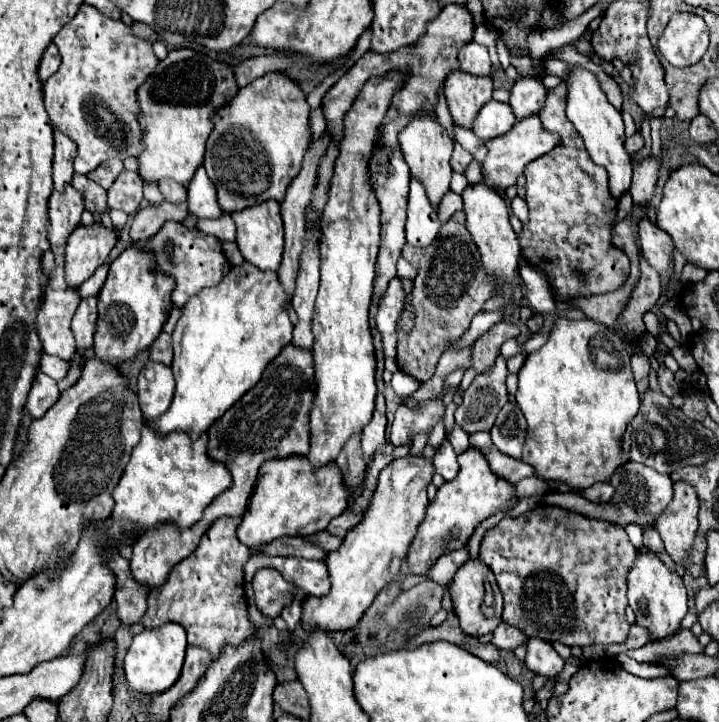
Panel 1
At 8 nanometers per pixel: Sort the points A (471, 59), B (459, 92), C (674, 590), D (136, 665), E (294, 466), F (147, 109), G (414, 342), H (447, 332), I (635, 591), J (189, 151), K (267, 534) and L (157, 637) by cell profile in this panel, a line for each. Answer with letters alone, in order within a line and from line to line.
A
B
C I
D L
E K
F J
G H

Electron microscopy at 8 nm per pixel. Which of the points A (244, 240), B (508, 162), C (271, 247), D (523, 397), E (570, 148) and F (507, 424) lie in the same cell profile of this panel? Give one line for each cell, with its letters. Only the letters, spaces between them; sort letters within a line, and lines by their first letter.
A C
B
D
E
F

